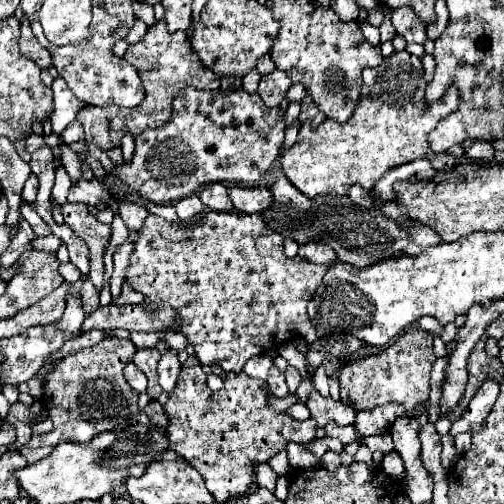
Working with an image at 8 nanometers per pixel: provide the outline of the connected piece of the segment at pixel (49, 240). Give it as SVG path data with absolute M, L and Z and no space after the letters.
M52 234L50 236L44 236L44 238L38 238L36 236L36 240L34 240L34 250L50 250L50 252L56 252L58 250L58 246L62 244L62 240L60 238L54 238Z

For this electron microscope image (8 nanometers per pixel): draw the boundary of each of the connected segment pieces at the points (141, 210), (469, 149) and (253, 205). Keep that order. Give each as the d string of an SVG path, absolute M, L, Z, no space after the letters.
M122 202L122 206L120 206L120 218L124 220L128 230L140 230L148 214L150 212L146 210L146 206L140 206L134 202Z
M466 140L462 144L466 156L482 160L482 162L490 162L494 158L494 148L490 142L480 142L480 140Z
M254 186L254 188L230 188L230 200L234 204L234 208L238 212L244 214L256 214L256 212L264 212L270 202L270 190L264 186Z

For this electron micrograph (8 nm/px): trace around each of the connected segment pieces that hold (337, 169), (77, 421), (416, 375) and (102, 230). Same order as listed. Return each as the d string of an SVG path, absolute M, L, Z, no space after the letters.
M404 50L394 52L376 68L364 68L362 80L360 102L346 124L324 120L316 130L310 128L310 124L302 124L296 144L282 152L280 162L286 178L306 198L316 198L320 194L348 194L354 184L372 190L388 170L416 158L426 158L434 170L442 172L452 170L456 164L454 154L436 154L428 146L428 134L462 104L456 88L448 88L440 100L426 104L424 90L428 82L422 62L418 56Z
M104 338L92 348L84 348L76 354L66 356L64 362L60 362L48 374L42 404L52 406L54 428L48 434L32 434L30 442L18 450L28 464L50 456L50 452L62 440L90 444L90 440L100 432L122 430L130 424L136 424L138 394L126 384L122 376L122 368L132 360L134 352L136 346L132 340Z
M410 326L400 338L372 356L358 356L340 370L340 396L344 404L360 410L372 410L384 404L404 406L406 416L414 414L414 408L428 400L430 394L430 370L436 360L432 348L434 336L420 326Z
M66 202L62 206L62 214L64 214L64 222L88 244L90 248L90 274L88 280L92 280L92 284L102 290L102 282L104 282L104 250L106 244L110 240L110 226L102 224L96 216L92 216L88 212L88 206L82 202Z

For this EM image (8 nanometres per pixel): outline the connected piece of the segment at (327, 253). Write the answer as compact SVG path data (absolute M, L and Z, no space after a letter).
M308 242L308 244L304 244L302 256L306 260L310 260L312 264L330 264L330 262L336 260L334 250L328 244L322 244L322 242Z

